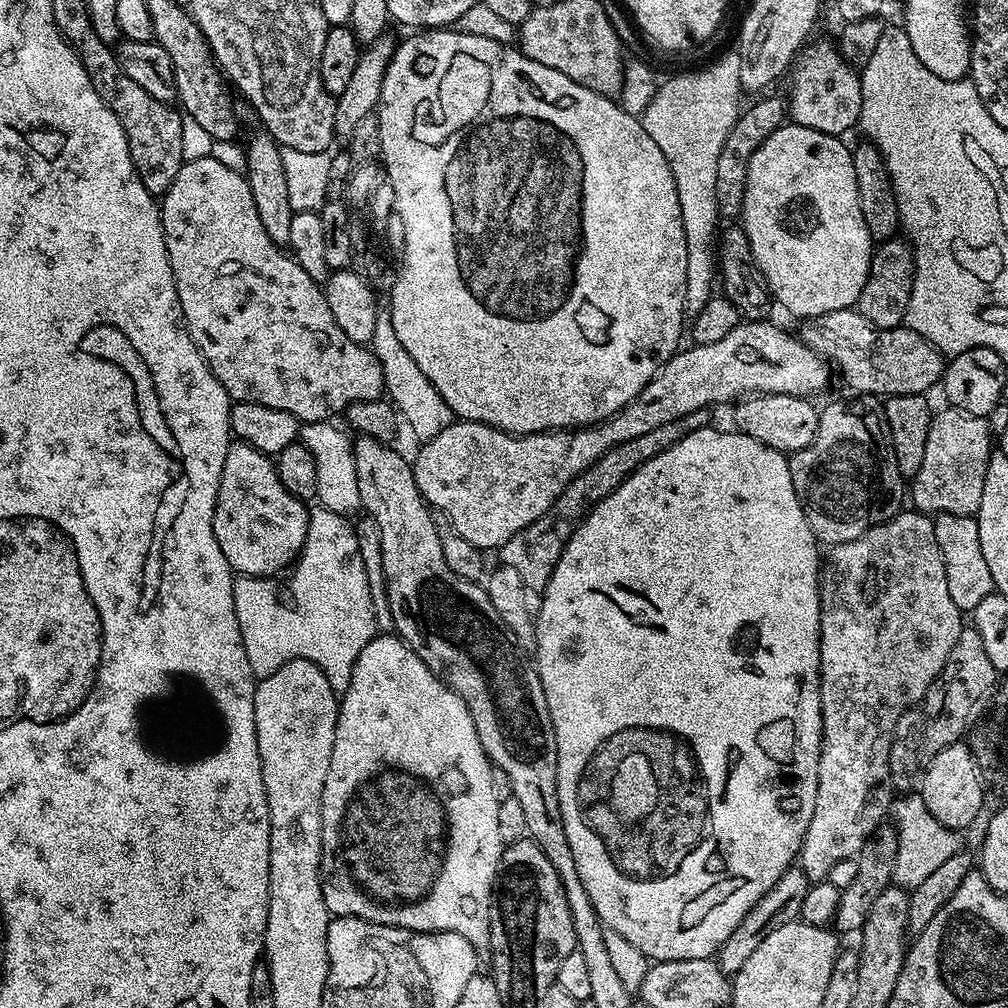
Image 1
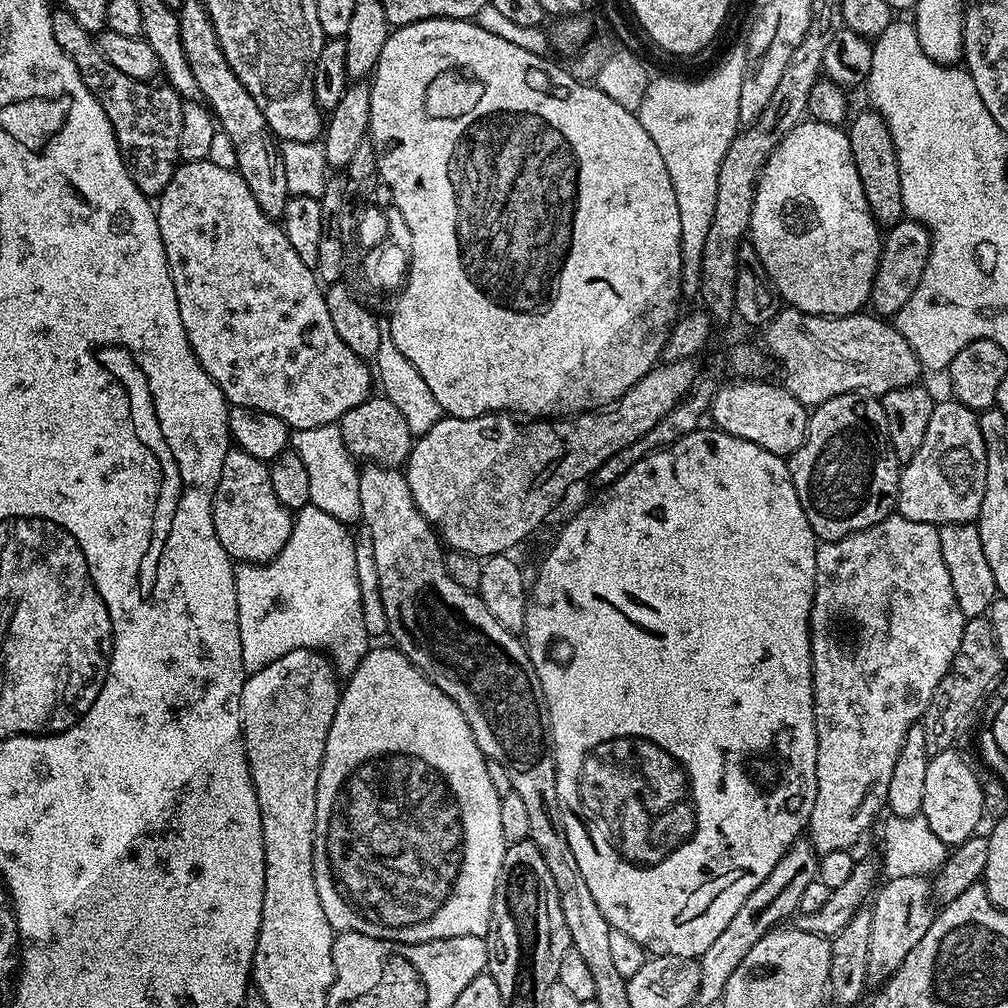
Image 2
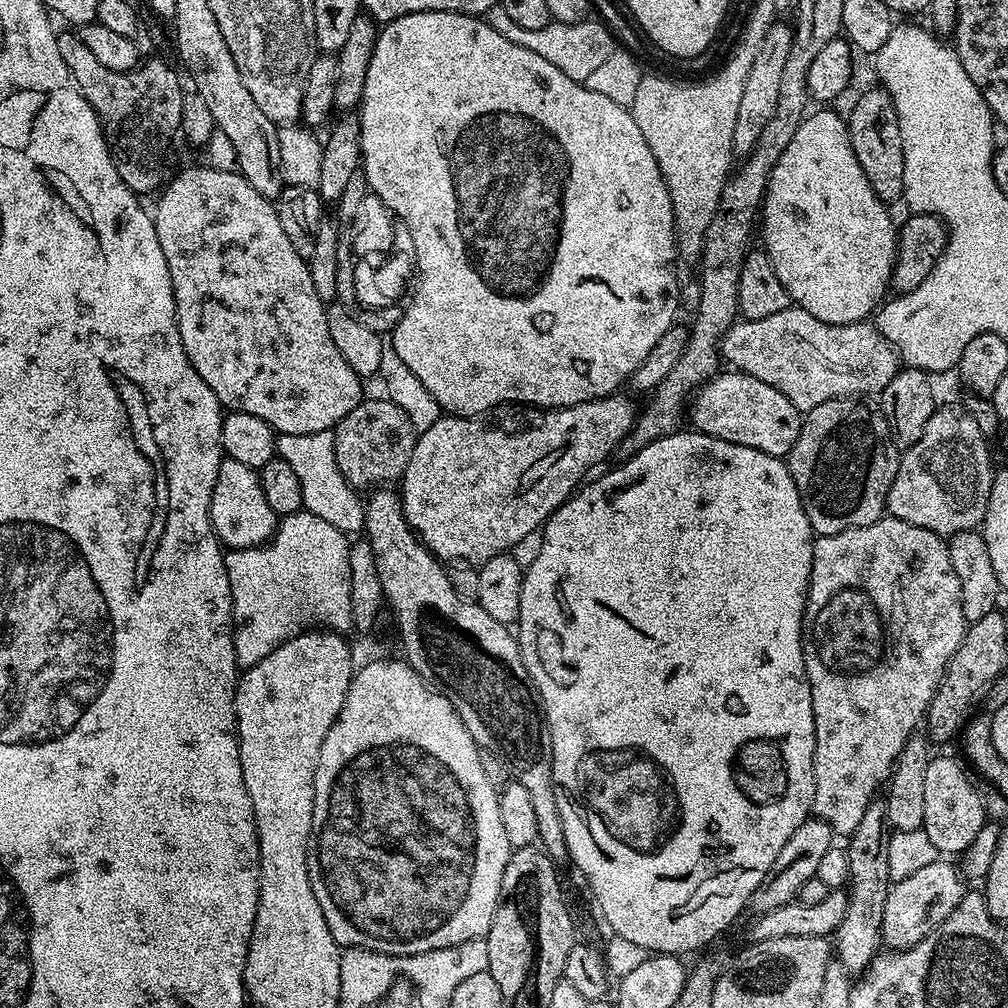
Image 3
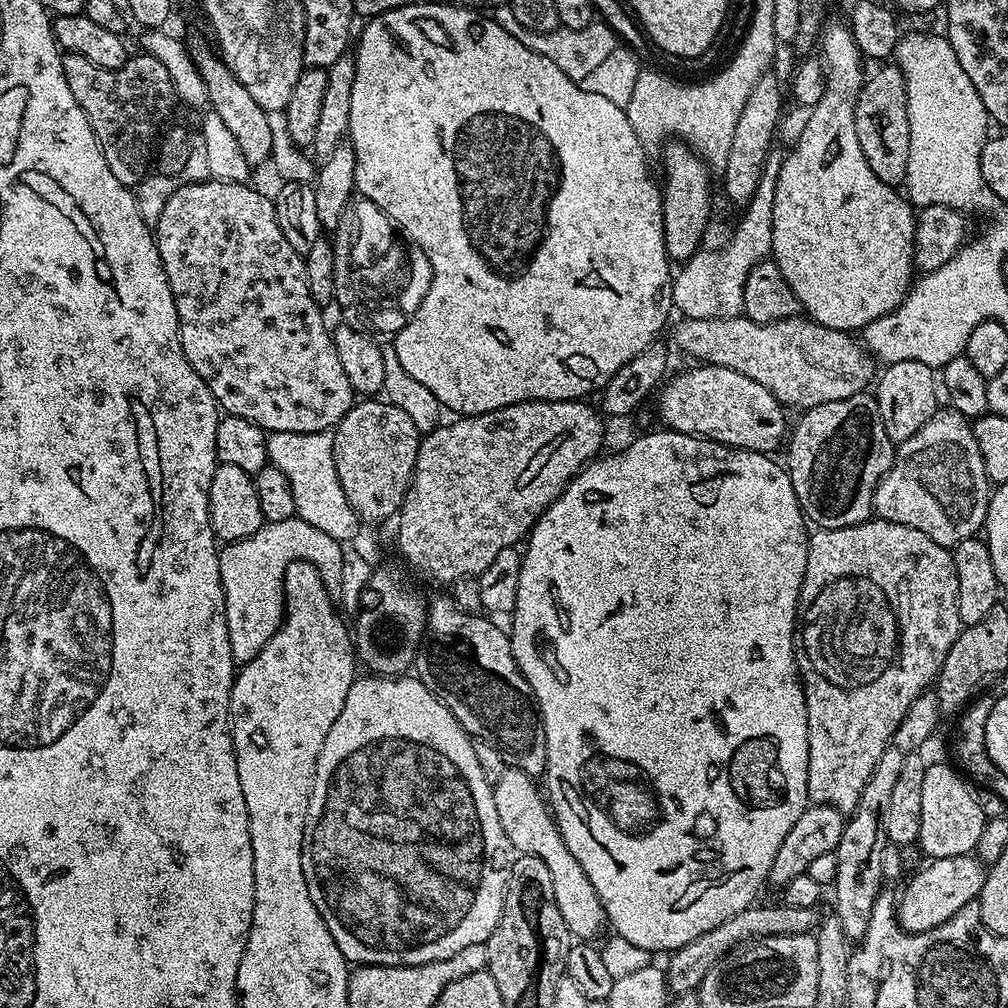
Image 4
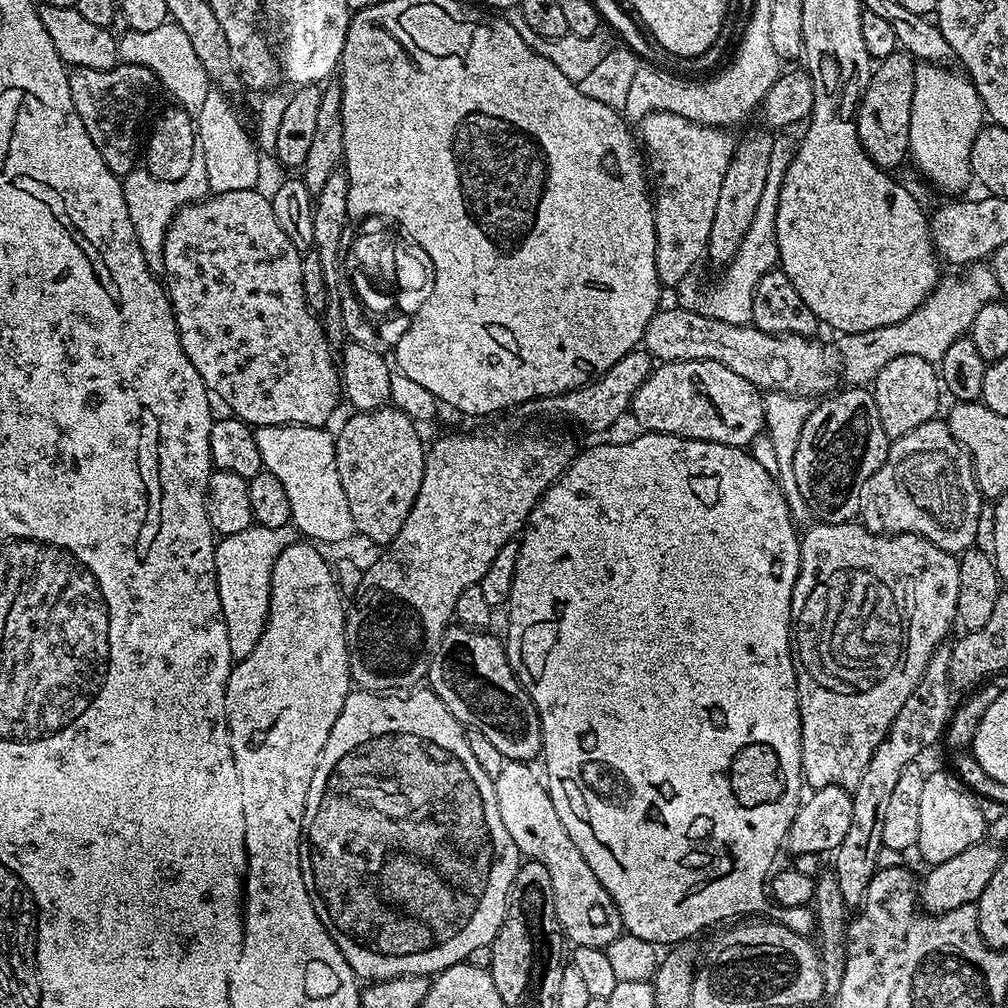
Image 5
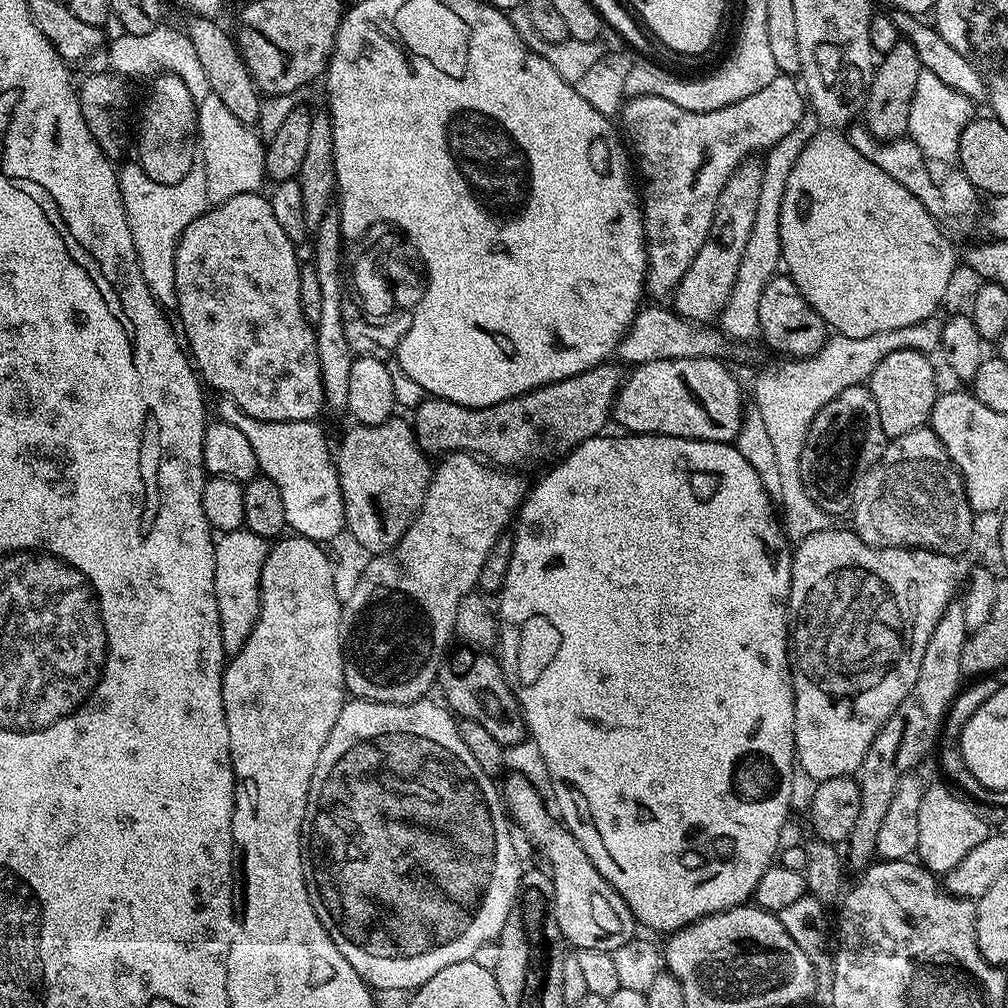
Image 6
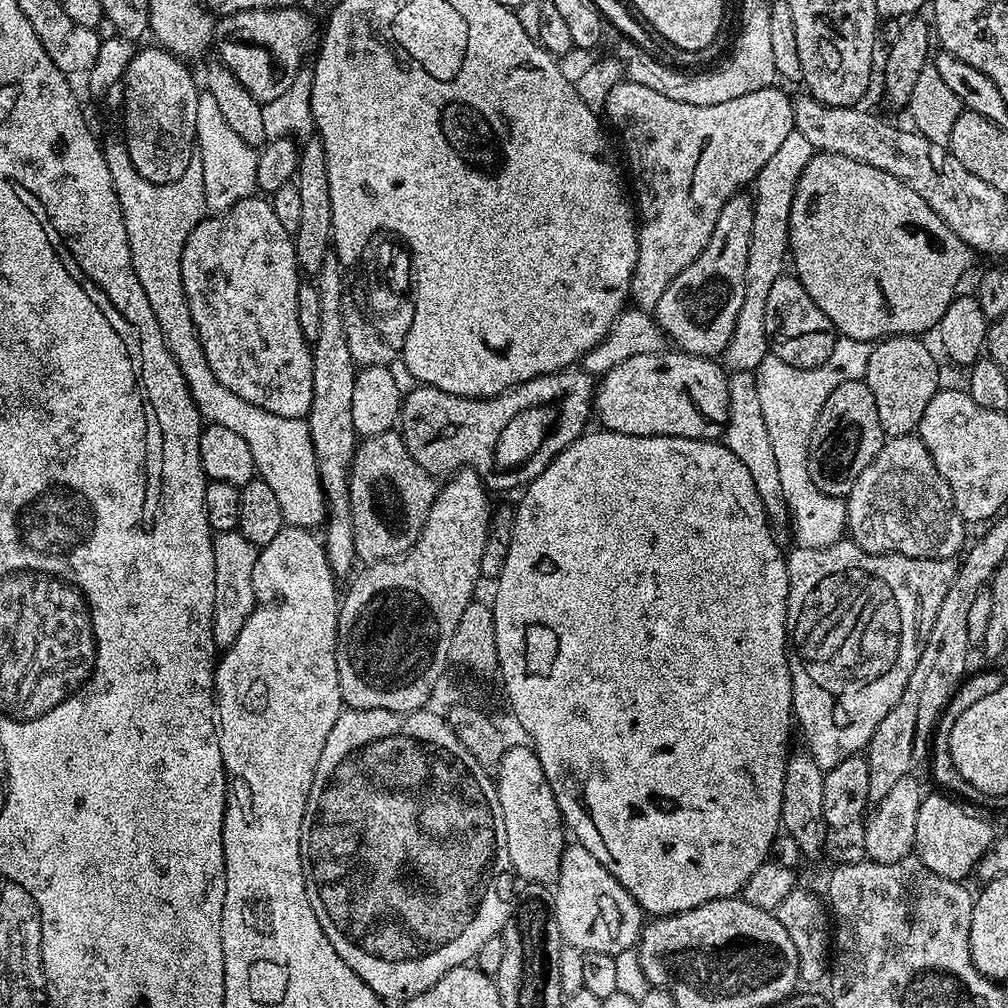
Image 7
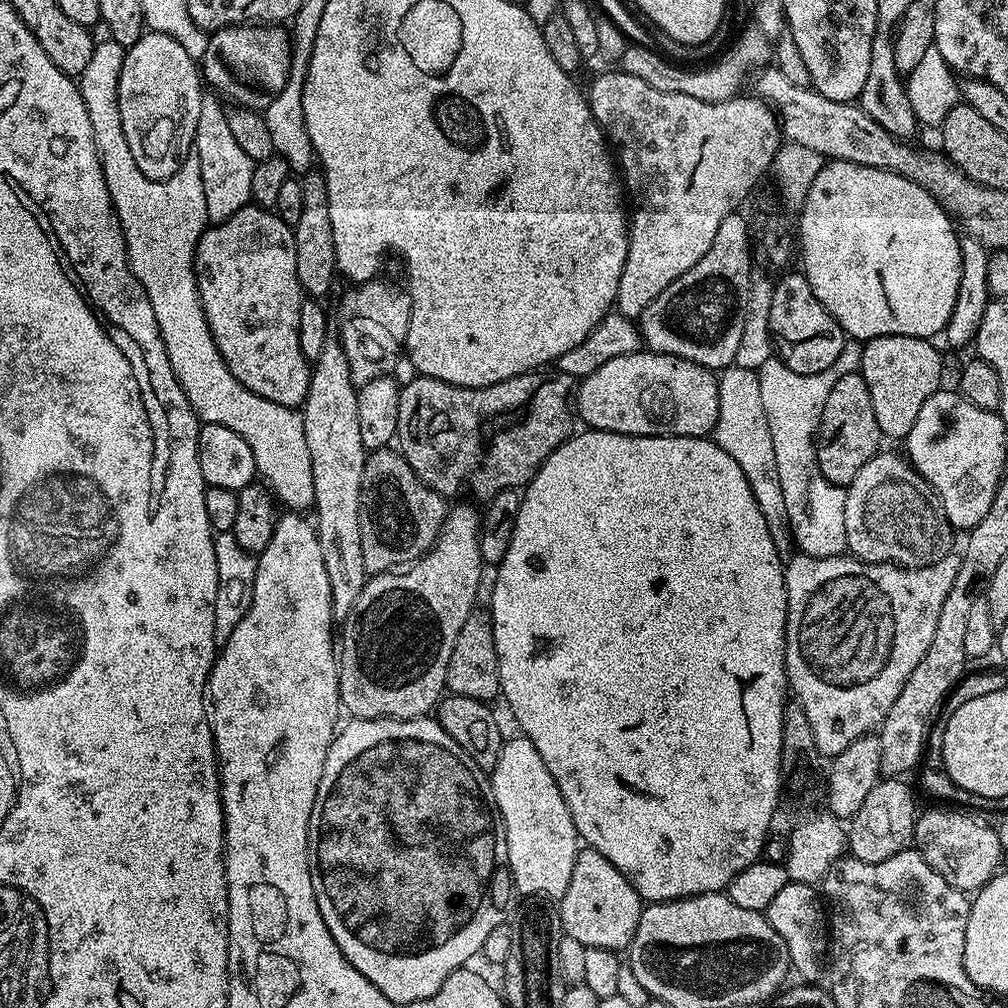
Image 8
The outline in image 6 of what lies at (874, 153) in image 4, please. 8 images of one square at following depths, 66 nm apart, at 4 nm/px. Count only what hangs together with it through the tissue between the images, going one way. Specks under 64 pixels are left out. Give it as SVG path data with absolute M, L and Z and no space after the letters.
M901 38L894 50L879 57L872 73L868 97L864 99L862 122L879 140L898 140L908 131L910 102L914 102L914 86L918 86L918 74L922 71L918 50L908 40Z

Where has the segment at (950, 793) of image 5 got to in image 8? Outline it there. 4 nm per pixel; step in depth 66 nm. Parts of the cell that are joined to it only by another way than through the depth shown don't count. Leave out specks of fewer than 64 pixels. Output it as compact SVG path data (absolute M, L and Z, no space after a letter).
M948 806L932 807L936 808L921 811L916 817L915 851L923 854L925 862L938 870L950 886L965 894L975 893L1001 867L1000 836L990 825L975 820L972 817L975 815L967 811L953 810Z

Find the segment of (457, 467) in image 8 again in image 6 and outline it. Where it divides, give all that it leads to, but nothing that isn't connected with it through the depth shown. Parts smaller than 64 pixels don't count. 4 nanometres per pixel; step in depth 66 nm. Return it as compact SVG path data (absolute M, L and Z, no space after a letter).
M605 362L589 372L485 408L467 408L449 400L425 398L414 409L418 446L432 458L450 452L470 452L504 470L519 469L519 464L527 460L544 460L555 452L567 453L577 444L601 435L608 420L610 424L616 396L626 375L619 363L612 363Z

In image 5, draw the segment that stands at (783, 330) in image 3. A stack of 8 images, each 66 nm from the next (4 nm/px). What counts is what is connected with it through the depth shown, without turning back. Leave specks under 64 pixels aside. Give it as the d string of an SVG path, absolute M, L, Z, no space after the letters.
M664 306L650 318L642 348L656 362L718 362L726 366L726 370L734 370L734 374L746 378L746 382L758 389L818 398L833 391L832 364L818 341L807 336L771 336L747 324L731 325L730 322L722 322L718 318L706 317L677 306Z

